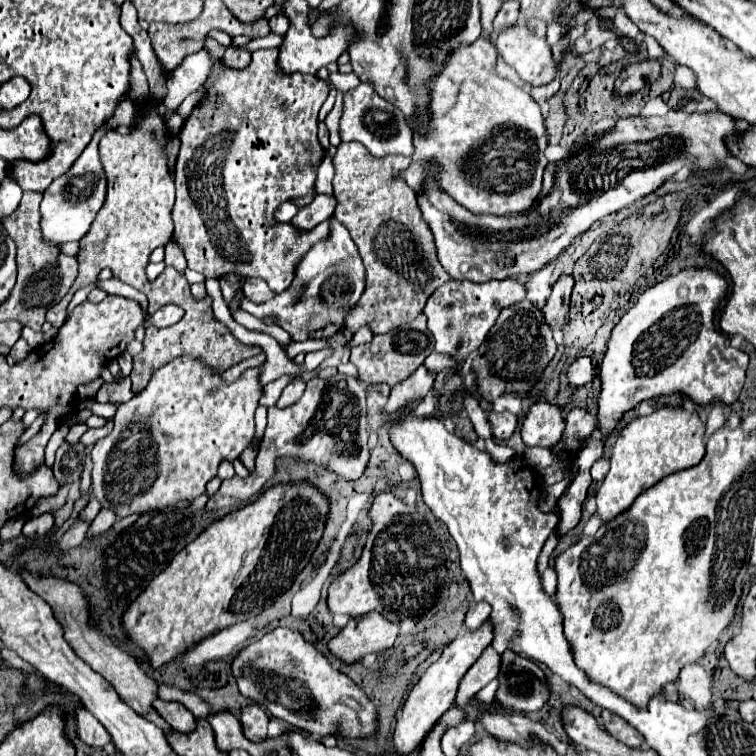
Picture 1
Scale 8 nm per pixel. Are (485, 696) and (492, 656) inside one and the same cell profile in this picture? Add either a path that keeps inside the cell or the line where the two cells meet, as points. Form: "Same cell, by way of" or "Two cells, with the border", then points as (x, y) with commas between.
Two cells, with the border (472, 700), (473, 697), (478, 692), (480, 692), (480, 690), (482, 690), (482, 688), (485, 688), (486, 685), (497, 679)

